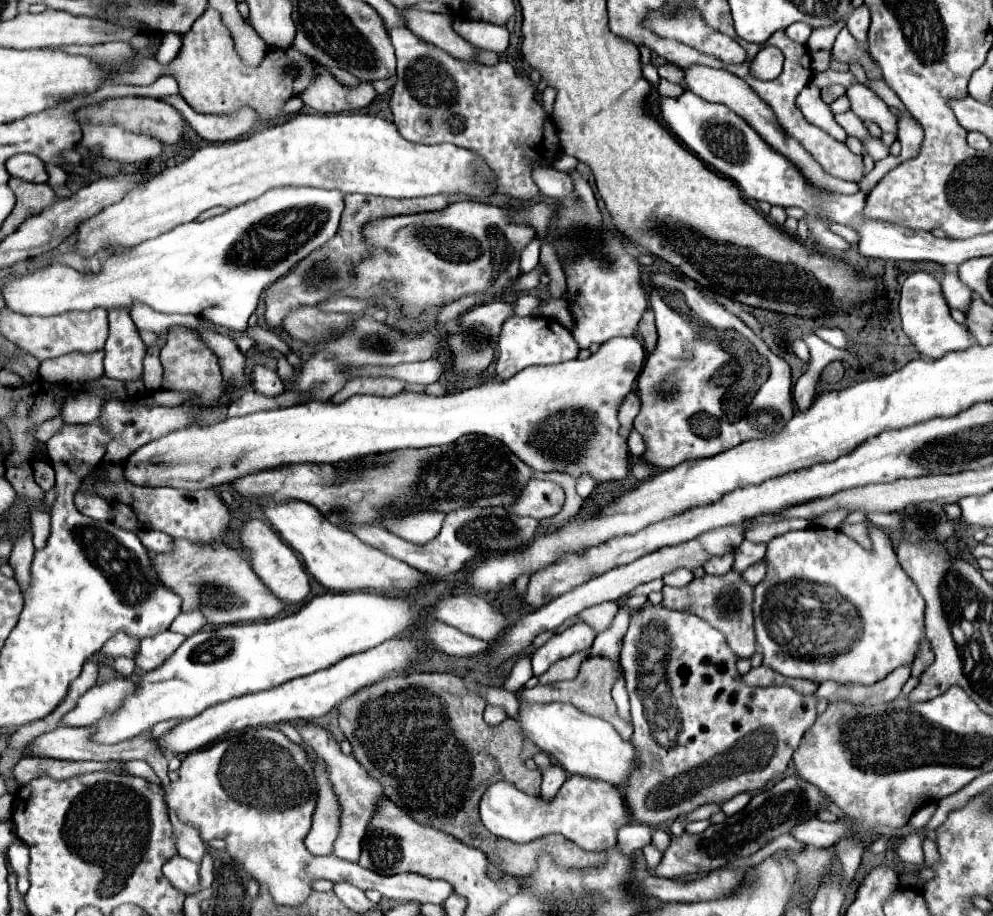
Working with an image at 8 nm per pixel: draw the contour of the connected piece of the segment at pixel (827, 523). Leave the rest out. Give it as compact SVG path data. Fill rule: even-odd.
M834 510L834 512L826 512L824 516L818 518L818 524L824 526L824 528L838 528L840 522L848 516L848 510Z

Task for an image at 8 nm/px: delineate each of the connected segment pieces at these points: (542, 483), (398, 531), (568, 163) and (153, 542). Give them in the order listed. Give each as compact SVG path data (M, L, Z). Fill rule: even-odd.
M532 478L528 488L516 498L516 502L508 508L516 516L532 516L536 520L554 516L564 506L564 490L550 480Z
M422 510L422 512L410 512L400 518L382 518L380 526L388 532L412 542L412 544L428 544L430 540L440 534L444 512L436 510Z
M560 154L554 160L554 168L560 170L560 172L572 172L572 170L576 170L576 166L578 166L578 160L576 158L570 158L566 154Z
M150 530L150 532L138 532L140 542L148 548L148 550L156 550L156 552L166 552L168 548L172 548L172 538L168 534L162 534L158 530Z

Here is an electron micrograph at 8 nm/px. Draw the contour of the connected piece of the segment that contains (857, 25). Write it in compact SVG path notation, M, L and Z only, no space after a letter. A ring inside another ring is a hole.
M862 4L862 6L858 6L858 8L848 16L846 28L850 30L850 34L852 34L860 44L866 44L868 26L870 26L870 12L868 12L868 8Z

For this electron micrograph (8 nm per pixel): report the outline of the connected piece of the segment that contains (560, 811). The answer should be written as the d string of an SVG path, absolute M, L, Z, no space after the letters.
M570 776L558 794L546 800L542 794L530 796L514 788L506 780L488 784L480 800L482 824L498 838L512 842L532 842L546 834L562 834L568 840L574 840L584 850L606 850L616 844L616 834L622 826L630 822L628 806L624 794L608 782L584 776Z

